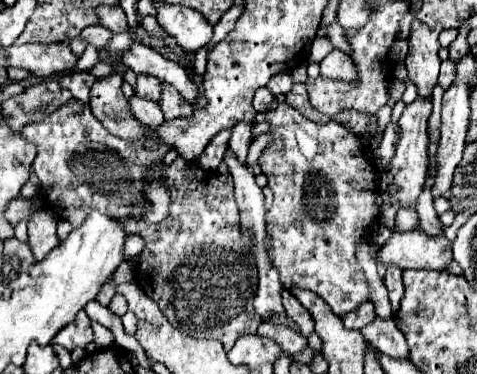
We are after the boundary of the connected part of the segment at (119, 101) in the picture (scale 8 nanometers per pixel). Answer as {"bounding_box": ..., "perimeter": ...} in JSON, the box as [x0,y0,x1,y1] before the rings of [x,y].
{"bounding_box":[91,72,149,142],"perimeter":[[[119,72],[99,78],[97,86],[91,90],[91,112],[95,118],[101,120],[101,124],[115,136],[127,140],[127,142],[137,142],[145,138],[145,132],[149,132],[131,112],[129,102],[125,100],[121,92],[123,76]]]}

